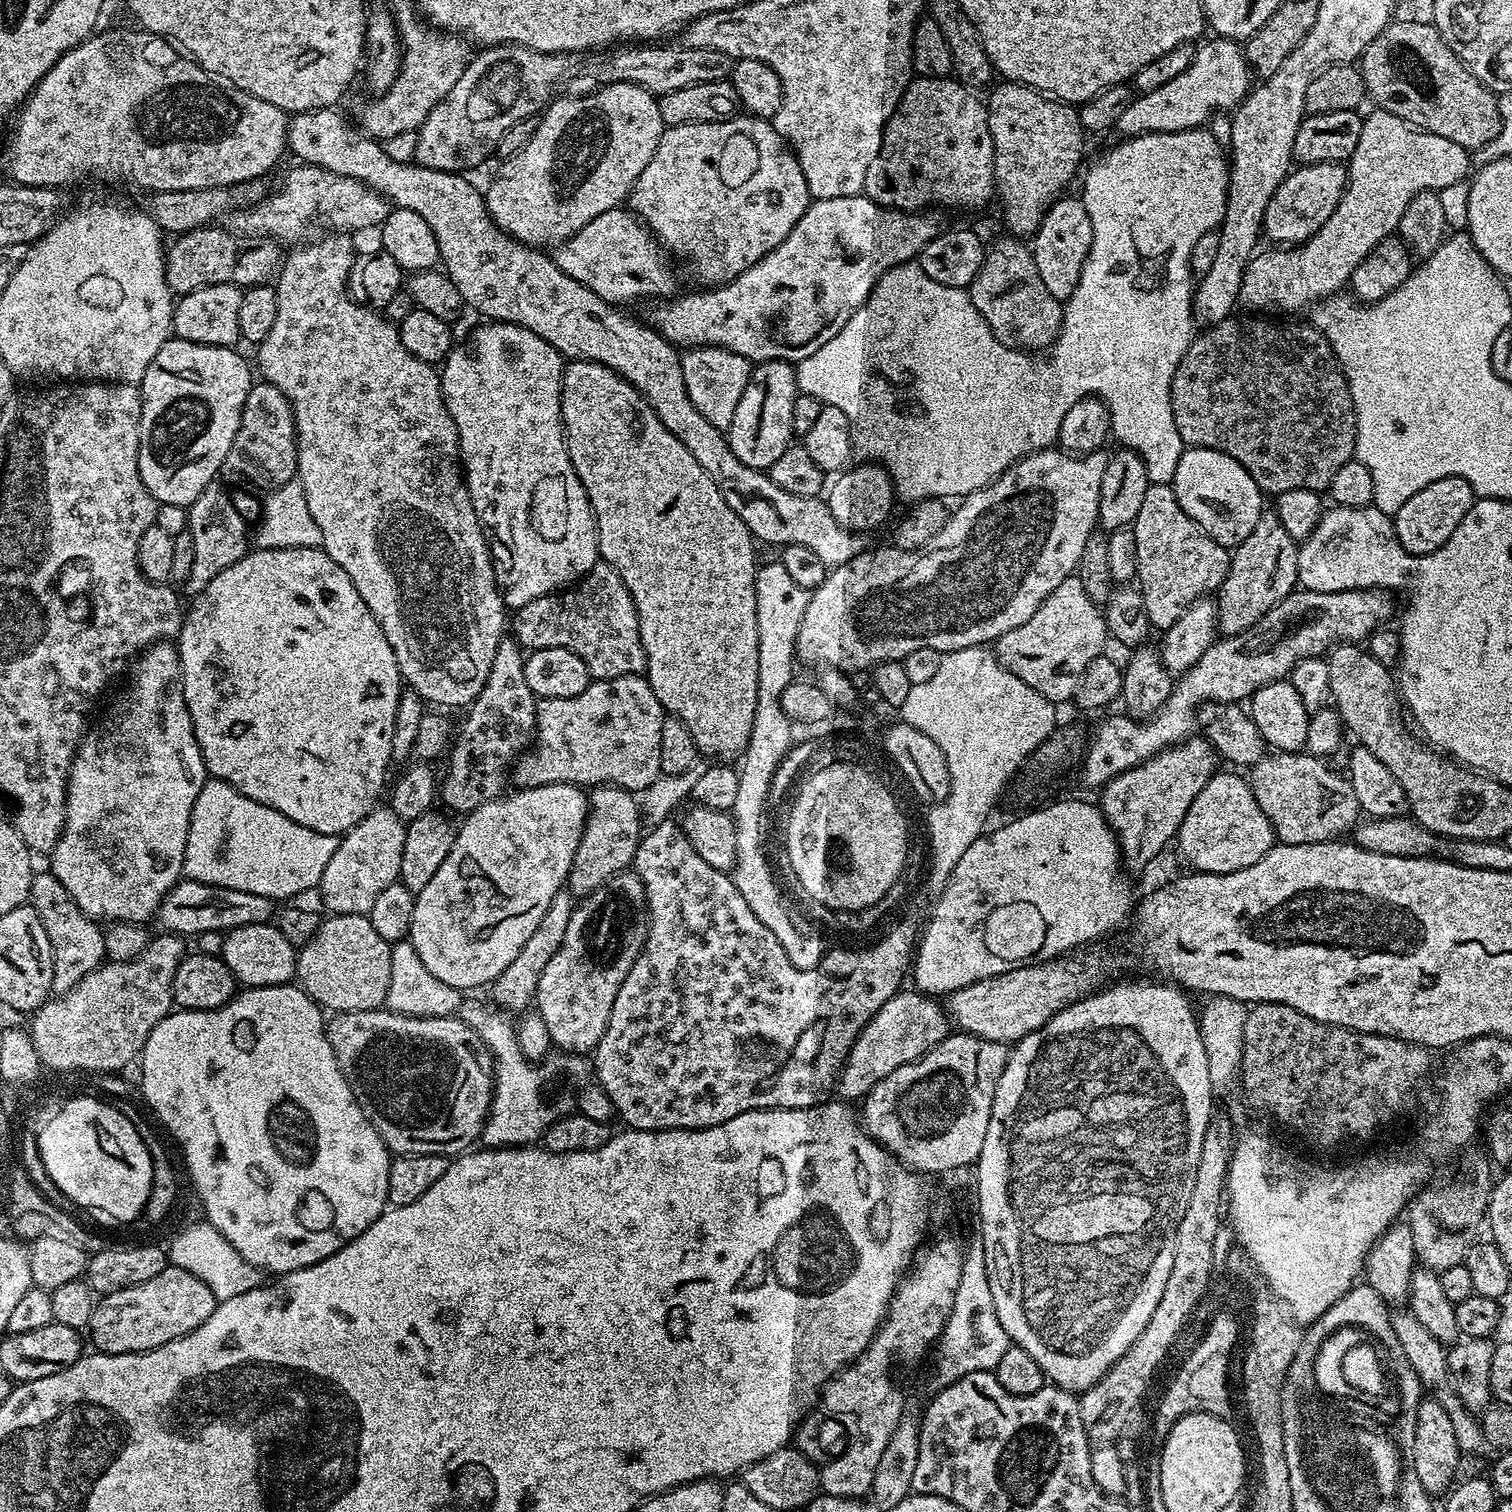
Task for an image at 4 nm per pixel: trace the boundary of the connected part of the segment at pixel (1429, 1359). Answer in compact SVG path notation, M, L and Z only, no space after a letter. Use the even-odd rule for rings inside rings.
M1396 1310L1391 1313L1394 1334L1398 1334L1398 1342L1402 1345L1402 1350L1406 1353L1406 1358L1410 1361L1410 1366L1414 1366L1414 1374L1418 1374L1421 1385L1425 1389L1436 1388L1434 1399L1440 1403L1442 1410L1450 1414L1450 1422L1454 1425L1454 1438L1458 1442L1461 1453L1476 1454L1479 1448L1485 1447L1484 1432L1480 1429L1479 1419L1469 1412L1468 1407L1460 1401L1456 1391L1452 1389L1448 1374L1448 1348L1434 1334L1414 1318L1411 1310ZM1404 1311L1404 1312L1400 1312Z

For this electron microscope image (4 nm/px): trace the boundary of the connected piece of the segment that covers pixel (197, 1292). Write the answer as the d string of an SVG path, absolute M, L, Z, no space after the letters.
M166 1267L162 1270L162 1274L150 1278L150 1282L138 1282L138 1286L126 1286L126 1290L109 1292L97 1299L94 1323L90 1328L92 1344L96 1347L93 1349L109 1358L131 1352L149 1352L174 1338L182 1338L198 1330L198 1326L202 1326L202 1322L206 1322L206 1318L214 1314L217 1303L214 1294L210 1294L210 1288L198 1278L194 1278L190 1270Z

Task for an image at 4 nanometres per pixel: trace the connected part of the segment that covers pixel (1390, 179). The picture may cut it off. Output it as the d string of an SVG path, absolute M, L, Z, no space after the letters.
M1373 109L1372 113L1365 115L1361 137L1358 138L1354 154L1347 163L1347 188L1334 214L1302 245L1255 253L1243 272L1239 301L1250 307L1247 309L1251 311L1276 314L1272 312L1292 312L1304 307L1307 309L1325 297L1339 293L1343 289L1341 287L1351 281L1354 270L1370 250L1397 231L1401 216L1411 198L1418 193L1441 191L1459 185L1467 179L1470 156L1469 149L1448 138L1422 131L1389 111Z

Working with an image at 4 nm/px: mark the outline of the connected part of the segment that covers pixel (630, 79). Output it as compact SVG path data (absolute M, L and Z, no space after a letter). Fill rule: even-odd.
M638 42L633 46L616 46L603 54L593 55L567 81L567 91L573 96L585 96L602 88L606 84L637 84L645 88L653 96L659 98L674 90L682 90L686 86L694 86L702 82L726 80L731 77L733 57L722 54L718 50L694 50L685 48L679 42L673 42L669 48L656 48L652 42ZM573 79L573 80L572 80ZM572 80L572 81L571 81Z

